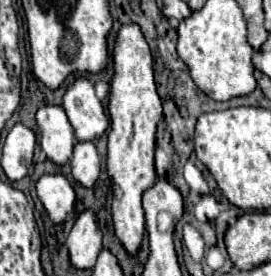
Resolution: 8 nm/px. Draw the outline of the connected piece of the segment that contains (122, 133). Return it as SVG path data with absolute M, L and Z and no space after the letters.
M125 23L117 31L115 47L113 47L113 67L115 67L115 75L111 79L109 105L107 105L111 117L107 173L115 187L111 215L113 215L113 227L117 239L131 255L135 255L145 233L141 195L157 179L155 161L153 161L155 129L157 129L157 121L163 115L161 99L157 95L157 87L153 79L151 49L137 23Z

